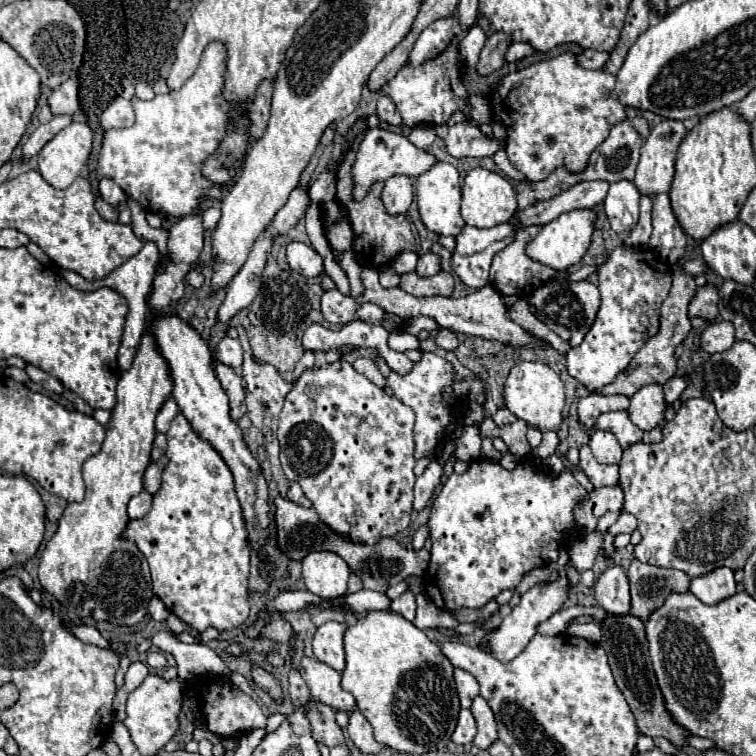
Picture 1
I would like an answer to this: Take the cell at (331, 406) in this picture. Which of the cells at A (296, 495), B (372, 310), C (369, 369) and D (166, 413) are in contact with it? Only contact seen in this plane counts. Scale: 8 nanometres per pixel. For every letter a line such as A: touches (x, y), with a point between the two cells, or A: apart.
A: touches (302, 491)
B: apart
C: touches (365, 376)
D: apart

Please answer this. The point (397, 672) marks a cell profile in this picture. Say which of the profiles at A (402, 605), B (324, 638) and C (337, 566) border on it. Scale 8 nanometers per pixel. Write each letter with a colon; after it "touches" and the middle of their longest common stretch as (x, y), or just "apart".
A: touches (401, 615)
B: touches (344, 647)
C: apart

